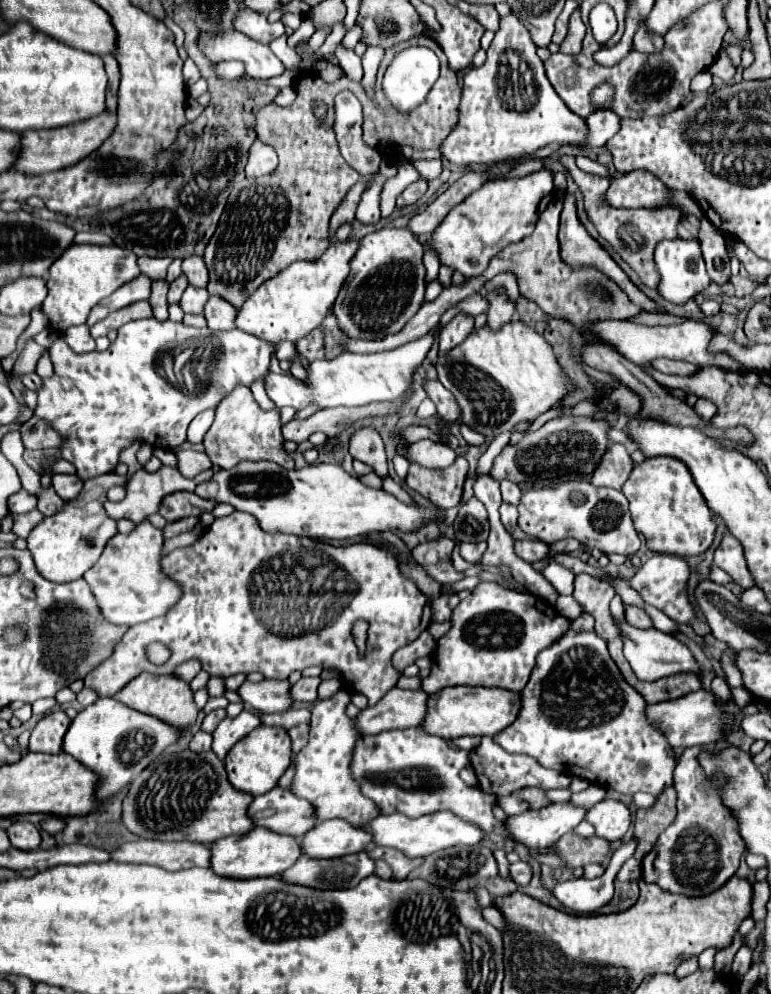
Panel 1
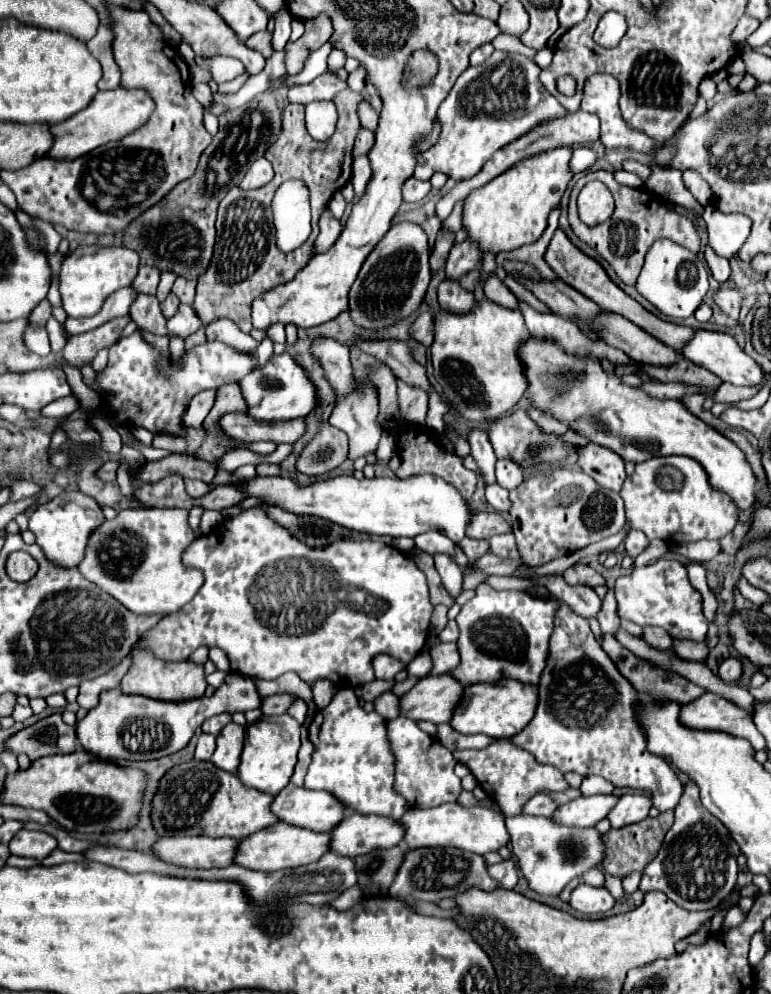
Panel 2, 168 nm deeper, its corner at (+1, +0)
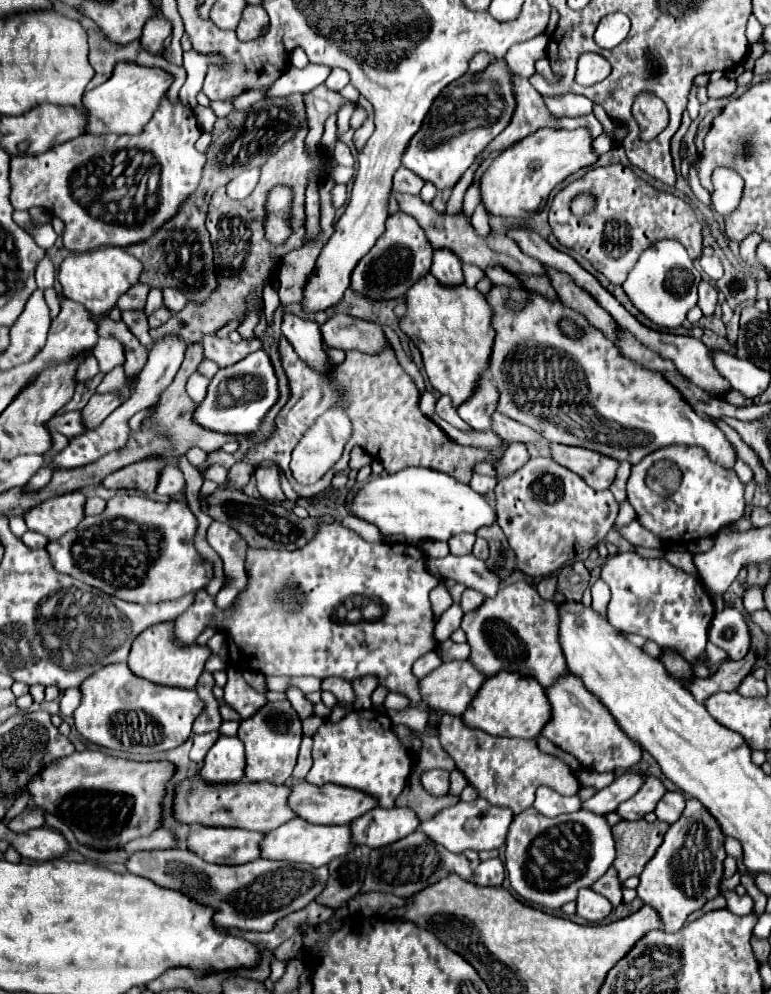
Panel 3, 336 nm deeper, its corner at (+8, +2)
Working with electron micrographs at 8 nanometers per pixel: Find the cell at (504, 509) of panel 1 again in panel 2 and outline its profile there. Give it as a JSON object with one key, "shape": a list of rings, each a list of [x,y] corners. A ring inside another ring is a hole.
{"shape":[[[491,484],[491,488],[485,488],[485,498],[497,512],[509,512],[509,508],[511,508],[509,492],[505,488],[501,488],[499,484]]]}

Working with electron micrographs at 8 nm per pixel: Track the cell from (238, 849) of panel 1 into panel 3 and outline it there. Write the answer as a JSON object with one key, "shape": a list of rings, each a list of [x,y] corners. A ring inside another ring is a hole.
{"shape":[[[294,818],[292,822],[286,822],[284,826],[268,832],[264,844],[260,846],[262,846],[262,858],[308,862],[310,866],[326,866],[334,858],[352,852],[356,844],[352,842],[350,826],[316,826],[302,818]]]}

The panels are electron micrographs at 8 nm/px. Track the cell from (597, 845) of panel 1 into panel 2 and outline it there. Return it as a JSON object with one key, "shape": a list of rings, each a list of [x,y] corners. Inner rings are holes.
{"shape":[[[663,812],[657,818],[645,818],[643,822],[625,826],[621,830],[611,828],[607,834],[601,836],[603,846],[605,846],[605,858],[603,858],[605,870],[619,878],[623,878],[625,874],[633,872],[633,870],[643,870],[645,864],[655,858],[655,852],[661,848],[663,836],[671,828],[671,824],[673,824],[673,812]]]}

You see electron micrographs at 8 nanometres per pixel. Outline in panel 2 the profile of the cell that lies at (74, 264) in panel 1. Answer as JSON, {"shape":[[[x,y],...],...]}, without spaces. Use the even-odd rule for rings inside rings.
{"shape":[[[81,246],[65,254],[61,262],[61,300],[69,318],[93,316],[103,300],[117,288],[133,284],[137,276],[139,254],[125,246]]]}

